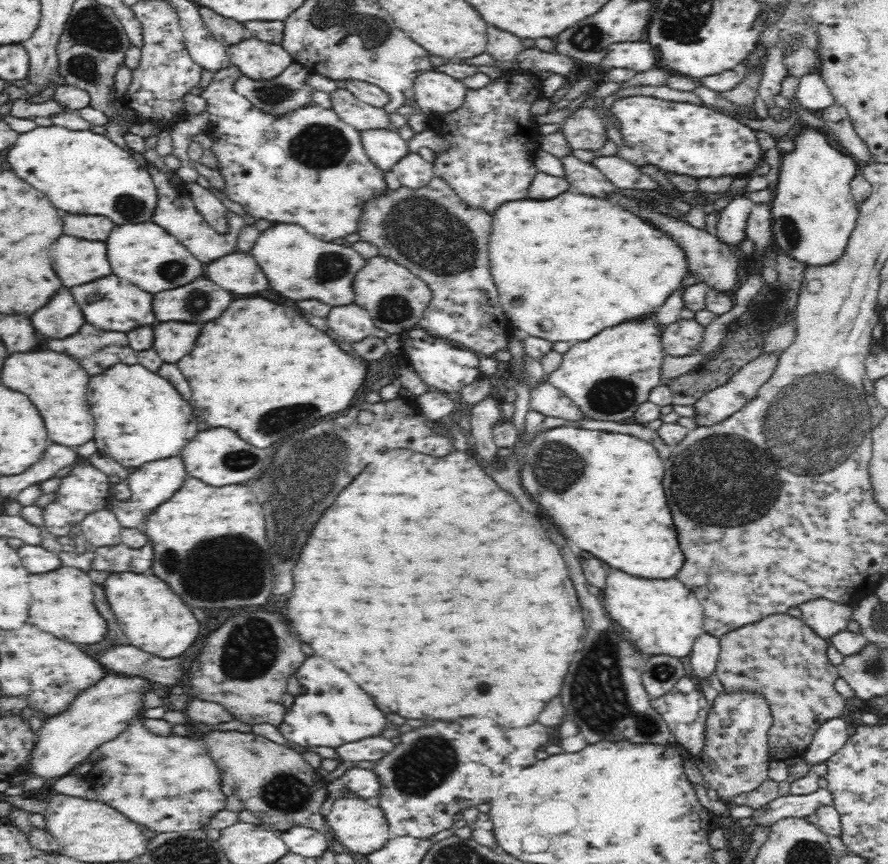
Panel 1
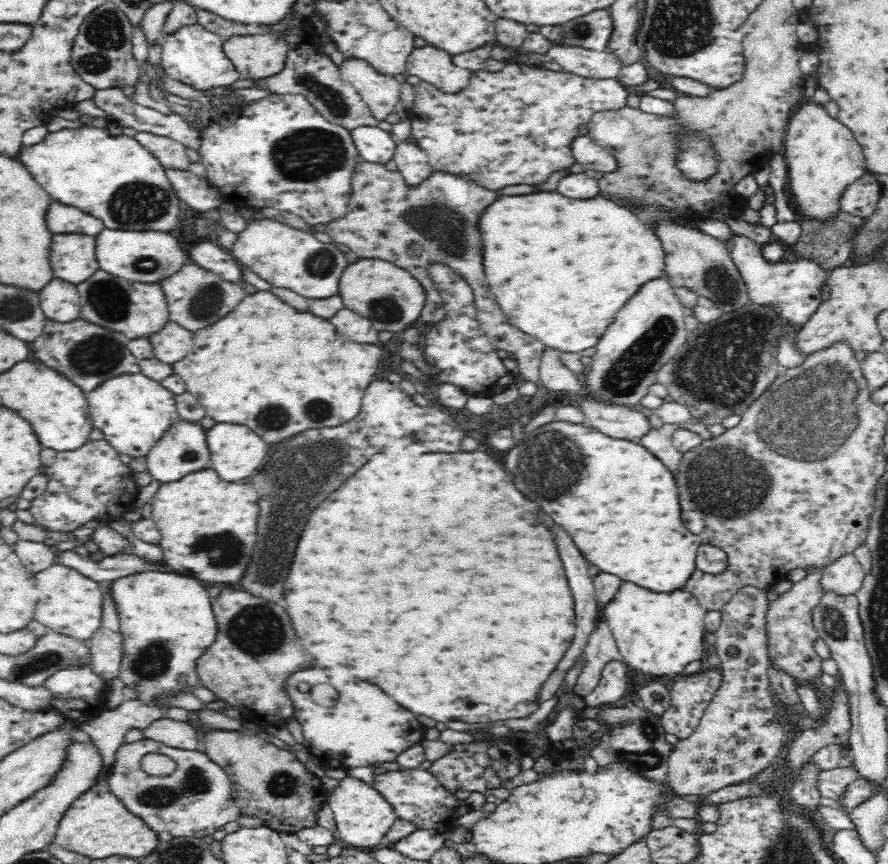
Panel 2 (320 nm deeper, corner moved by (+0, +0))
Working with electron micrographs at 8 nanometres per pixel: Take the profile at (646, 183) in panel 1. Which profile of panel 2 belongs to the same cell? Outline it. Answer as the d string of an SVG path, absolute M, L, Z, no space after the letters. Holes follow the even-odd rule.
M575 136L570 143L571 156L575 162L584 166L584 170L612 173L620 170L618 159L606 147L596 144L590 137Z

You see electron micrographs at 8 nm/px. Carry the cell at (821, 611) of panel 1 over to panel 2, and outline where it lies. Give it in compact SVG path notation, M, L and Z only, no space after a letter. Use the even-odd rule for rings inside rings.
M847 555L822 570L819 588L822 595L850 596L861 589L864 578L864 569L857 558Z

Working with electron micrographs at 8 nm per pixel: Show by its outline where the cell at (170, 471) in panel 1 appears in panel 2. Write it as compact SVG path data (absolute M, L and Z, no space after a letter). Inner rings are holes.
M180 420L158 445L146 455L146 470L154 482L170 485L191 473L210 466L210 452L206 445L206 430L200 424L190 424Z

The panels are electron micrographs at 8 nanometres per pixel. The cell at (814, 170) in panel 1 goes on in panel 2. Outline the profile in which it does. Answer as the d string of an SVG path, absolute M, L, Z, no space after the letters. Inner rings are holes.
M808 100L790 118L784 140L788 173L786 191L794 211L801 218L807 217L812 221L822 222L824 225L837 220L843 212L840 208L840 198L846 186L850 186L852 182L856 182L868 172L862 147L855 141L851 130L831 117L824 106L815 100Z

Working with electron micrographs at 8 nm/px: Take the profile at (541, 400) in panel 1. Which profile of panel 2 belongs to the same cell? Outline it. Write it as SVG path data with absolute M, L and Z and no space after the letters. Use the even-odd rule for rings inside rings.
M586 395L575 403L592 429L612 438L637 442L652 428L648 418L630 407L587 400Z

